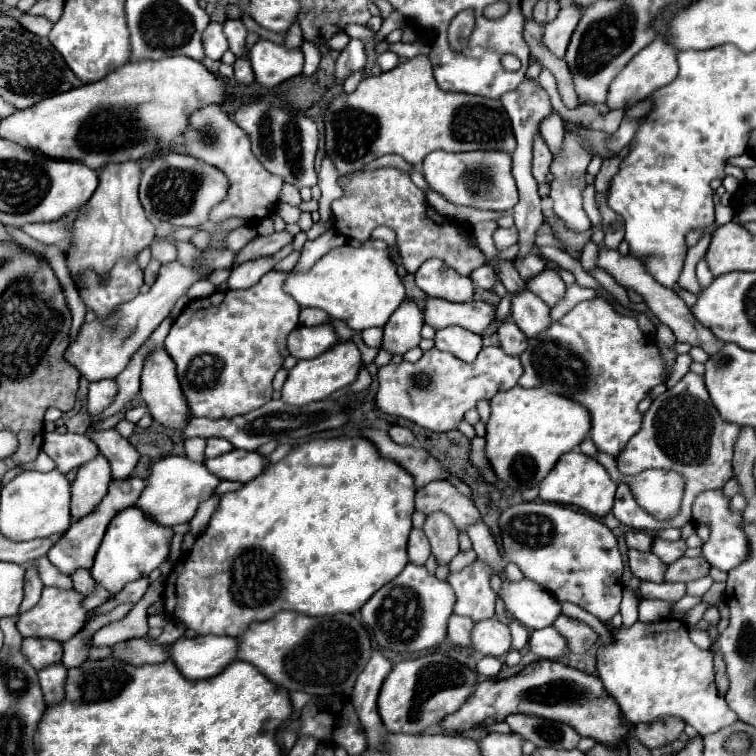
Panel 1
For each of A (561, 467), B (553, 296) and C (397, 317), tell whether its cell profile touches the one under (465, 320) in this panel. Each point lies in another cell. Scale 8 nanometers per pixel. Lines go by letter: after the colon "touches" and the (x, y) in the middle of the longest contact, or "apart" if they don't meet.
A: apart
B: apart
C: touches (423, 314)

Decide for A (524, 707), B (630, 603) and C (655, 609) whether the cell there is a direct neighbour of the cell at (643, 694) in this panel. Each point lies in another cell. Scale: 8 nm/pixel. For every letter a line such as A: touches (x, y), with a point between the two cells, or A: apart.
A: touches (610, 694)
B: touches (630, 626)
C: touches (653, 622)

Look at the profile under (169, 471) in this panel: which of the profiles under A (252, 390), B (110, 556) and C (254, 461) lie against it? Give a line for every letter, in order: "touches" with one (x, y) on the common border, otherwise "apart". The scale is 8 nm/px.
A: apart
B: touches (150, 520)
C: touches (211, 472)

